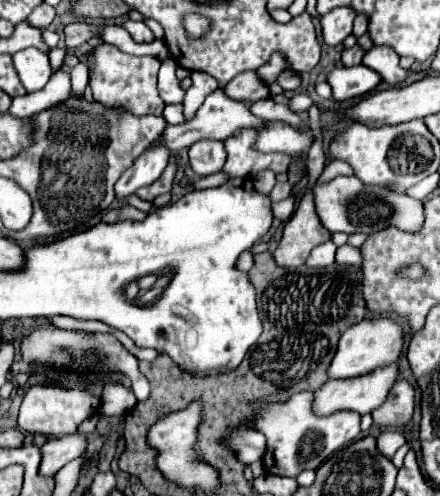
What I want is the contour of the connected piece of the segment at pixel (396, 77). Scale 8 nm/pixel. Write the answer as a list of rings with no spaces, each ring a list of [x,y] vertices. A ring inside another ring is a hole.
[[[372,47],[364,55],[362,65],[370,69],[374,67],[374,71],[378,71],[388,85],[396,85],[396,83],[404,83],[404,79],[408,77],[408,73],[398,65],[398,59],[400,57],[390,47]]]

